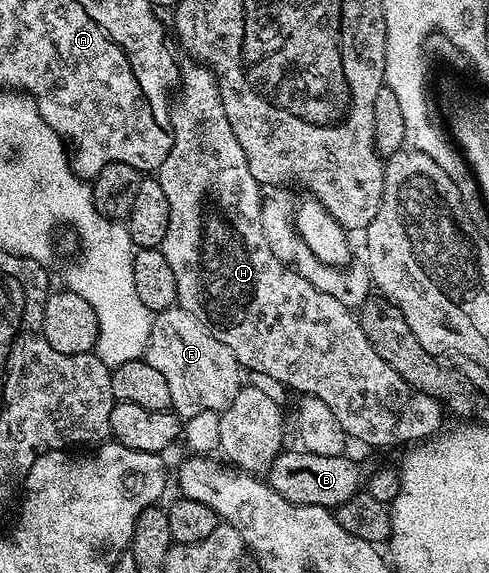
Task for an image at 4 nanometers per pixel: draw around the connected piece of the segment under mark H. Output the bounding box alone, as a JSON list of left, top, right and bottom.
[156,62,443,448]

